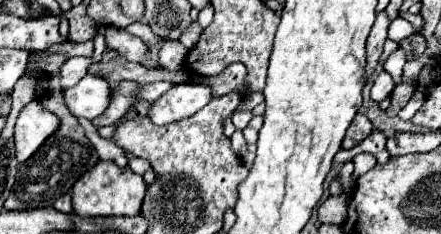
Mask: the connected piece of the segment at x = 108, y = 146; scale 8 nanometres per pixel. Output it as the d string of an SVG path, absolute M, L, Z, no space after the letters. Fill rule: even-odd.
M78 118L78 122L83 127L86 136L91 141L92 145L98 152L99 158L102 160L111 160L120 167L126 167L128 159L125 155L125 151L115 145L111 140L102 138L96 127L90 120L84 120L84 118Z

